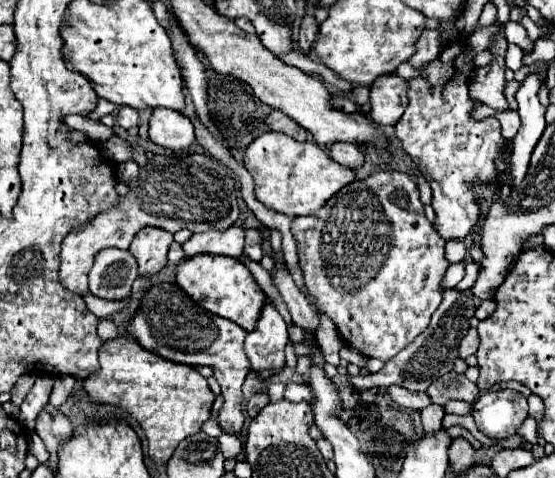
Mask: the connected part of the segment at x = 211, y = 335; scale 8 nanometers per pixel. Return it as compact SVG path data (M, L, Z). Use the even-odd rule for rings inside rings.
M162 281L152 285L144 297L140 299L138 311L128 321L128 333L138 339L138 343L176 363L186 365L208 365L214 369L214 377L222 387L224 395L224 407L220 411L220 427L222 431L240 435L244 425L242 415L242 383L246 375L250 373L250 361L246 361L246 353L242 349L246 331L232 323L230 319L222 319L220 315L214 315L200 305L194 303L194 299L178 287L174 281Z

